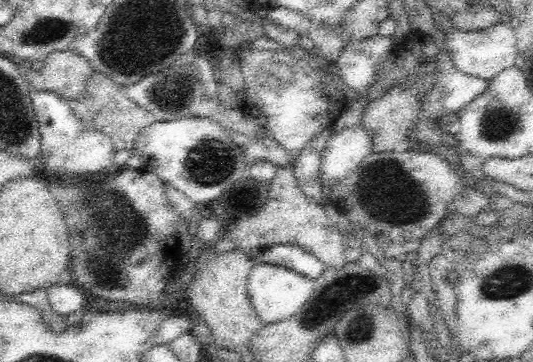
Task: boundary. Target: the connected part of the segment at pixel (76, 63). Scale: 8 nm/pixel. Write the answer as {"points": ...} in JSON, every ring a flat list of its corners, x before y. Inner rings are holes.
{"points":[[71,49,49,53,43,60,43,68,29,73,35,91,45,91,67,101,83,97,91,68,86,58]]}

